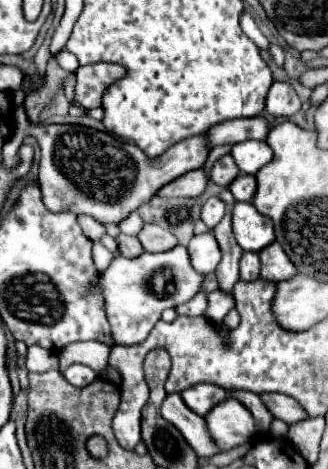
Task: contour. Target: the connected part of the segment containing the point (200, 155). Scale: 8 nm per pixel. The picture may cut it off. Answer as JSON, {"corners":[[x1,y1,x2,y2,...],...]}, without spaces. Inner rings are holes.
{"corners":[[34,125,32,135,38,139,42,157,40,157,40,189,42,189,42,201,48,211,60,213,60,211,72,211,76,215,90,215,102,225,118,225,124,217,128,217,132,211,140,209,140,205,148,203,164,185,174,181,176,177,204,167,210,145,208,145,208,133,200,133,194,137,188,137,186,141,180,141,172,145,164,157,150,159,146,157,134,143,126,143,120,139,114,139,112,135,96,129,88,129,82,125]]}

